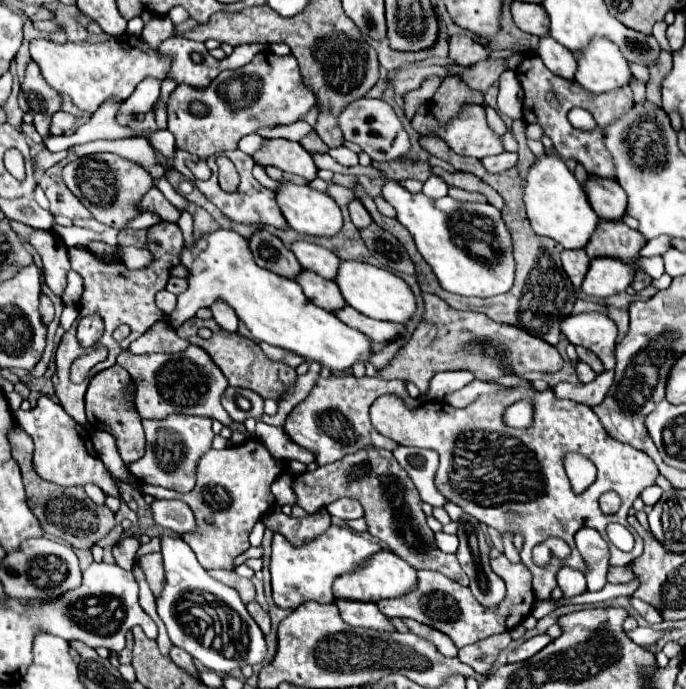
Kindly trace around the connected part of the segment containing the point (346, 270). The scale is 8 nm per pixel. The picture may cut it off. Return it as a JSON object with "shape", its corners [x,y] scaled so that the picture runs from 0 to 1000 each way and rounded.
{"shape":[[[499,379],[490,411],[493,411],[504,440],[516,448],[525,448],[525,454],[531,454],[542,463],[595,469],[598,460],[606,454],[606,431],[603,431],[598,414],[563,390],[551,390],[545,385],[525,382],[525,379]]]}

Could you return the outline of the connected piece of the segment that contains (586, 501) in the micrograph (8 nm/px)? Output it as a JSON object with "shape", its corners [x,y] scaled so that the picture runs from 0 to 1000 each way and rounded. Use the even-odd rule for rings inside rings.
{"shape":[[[761,556],[758,562],[746,562],[743,570],[726,570],[726,573],[711,573],[711,576],[700,576],[697,582],[691,582],[688,588],[676,591],[676,594],[665,594],[656,591],[647,582],[621,582],[621,588],[612,588],[609,594],[595,594],[592,585],[583,576],[574,573],[563,573],[554,576],[542,591],[539,591],[539,608],[542,617],[551,628],[574,637],[583,646],[598,646],[598,649],[615,649],[615,652],[636,652],[641,660],[641,678],[636,684],[636,710],[656,727],[665,730],[668,736],[676,739],[676,745],[694,750],[700,759],[708,759],[711,765],[726,768],[729,774],[761,774],[764,788],[761,803],[757,803],[761,817],[773,826],[773,832],[778,835],[778,861],[784,872],[796,872],[802,869],[805,855],[810,852],[810,832],[816,829],[816,823],[828,820],[834,826],[843,826],[848,832],[854,832],[854,817],[848,814],[845,803],[840,800],[837,791],[837,776],[845,765],[866,765],[869,771],[875,771],[878,779],[883,779],[883,762],[898,756],[907,762],[915,762],[913,750],[915,750],[915,739],[921,736],[924,724],[930,721],[930,716],[950,704],[956,698],[959,678],[953,675],[953,666],[948,666],[942,657],[936,657],[933,652],[924,652],[921,646],[913,646],[895,634],[889,634],[883,628],[883,623],[878,620],[878,614],[872,611],[872,602],[840,582],[831,579],[819,579],[813,582],[805,570],[805,565],[793,567],[793,570],[781,570],[778,562],[773,556]],[[758,579],[778,579],[778,614],[770,623],[746,623],[738,620],[732,614],[732,597],[758,582]],[[828,657],[848,657],[851,663],[857,663],[869,681],[869,698],[848,716],[837,716],[831,695],[822,684],[822,666]],[[883,713],[898,713],[907,724],[901,745],[895,747],[880,747],[875,742],[875,718]],[[738,742],[752,742],[755,753],[749,759],[741,759],[735,753]],[[802,779],[813,779],[822,782],[834,803],[825,814],[808,814],[796,823],[784,823],[776,817],[776,794],[802,782]]]}

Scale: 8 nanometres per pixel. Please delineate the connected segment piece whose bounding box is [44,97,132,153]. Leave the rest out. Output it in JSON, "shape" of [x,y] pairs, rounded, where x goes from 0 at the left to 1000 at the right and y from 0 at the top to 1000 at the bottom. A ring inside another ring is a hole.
{"shape":[[[163,141],[157,147],[152,147],[143,161],[134,167],[134,173],[120,181],[106,196],[87,199],[73,199],[64,205],[64,210],[70,213],[70,219],[93,219],[111,210],[118,210],[140,202],[175,202],[187,199],[192,194],[190,184],[178,184],[169,176],[169,164],[175,158],[181,147]]]}

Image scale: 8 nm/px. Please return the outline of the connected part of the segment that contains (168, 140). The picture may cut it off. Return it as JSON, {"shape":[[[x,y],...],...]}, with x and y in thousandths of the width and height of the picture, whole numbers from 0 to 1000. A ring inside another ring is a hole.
{"shape":[[[242,187],[242,190],[222,190],[222,193],[210,193],[210,196],[217,196],[216,202],[219,208],[224,210],[224,216],[242,231],[242,239],[248,245],[248,228],[254,228],[254,196]]]}

